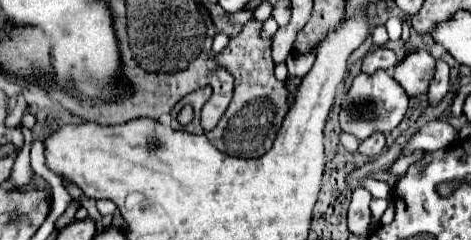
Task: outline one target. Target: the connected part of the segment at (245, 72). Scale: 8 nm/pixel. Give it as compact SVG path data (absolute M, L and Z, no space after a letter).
M247 21L243 25L243 31L231 39L229 47L217 55L219 65L223 65L229 73L233 73L235 77L235 93L233 93L233 101L227 107L225 115L221 117L219 125L215 127L215 131L203 131L199 125L199 113L203 103L211 97L211 87L203 87L199 91L193 91L191 95L183 97L177 107L183 105L191 105L195 111L193 121L185 127L191 133L203 133L209 137L209 141L223 151L225 155L233 155L233 157L261 157L263 153L267 153L281 129L281 123L289 111L289 89L285 81L277 81L273 75L273 59L271 59L271 39L263 39L261 37L261 29L263 23L261 21Z

